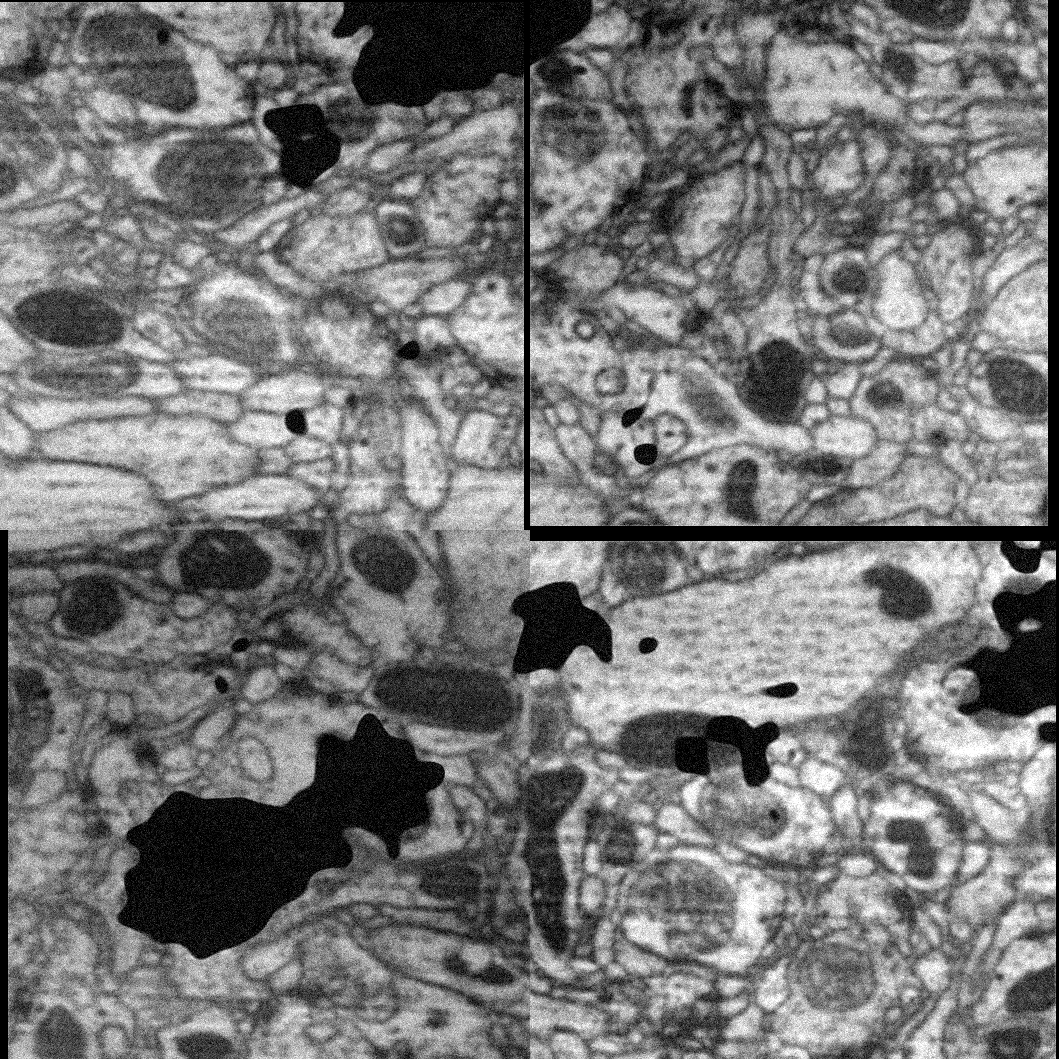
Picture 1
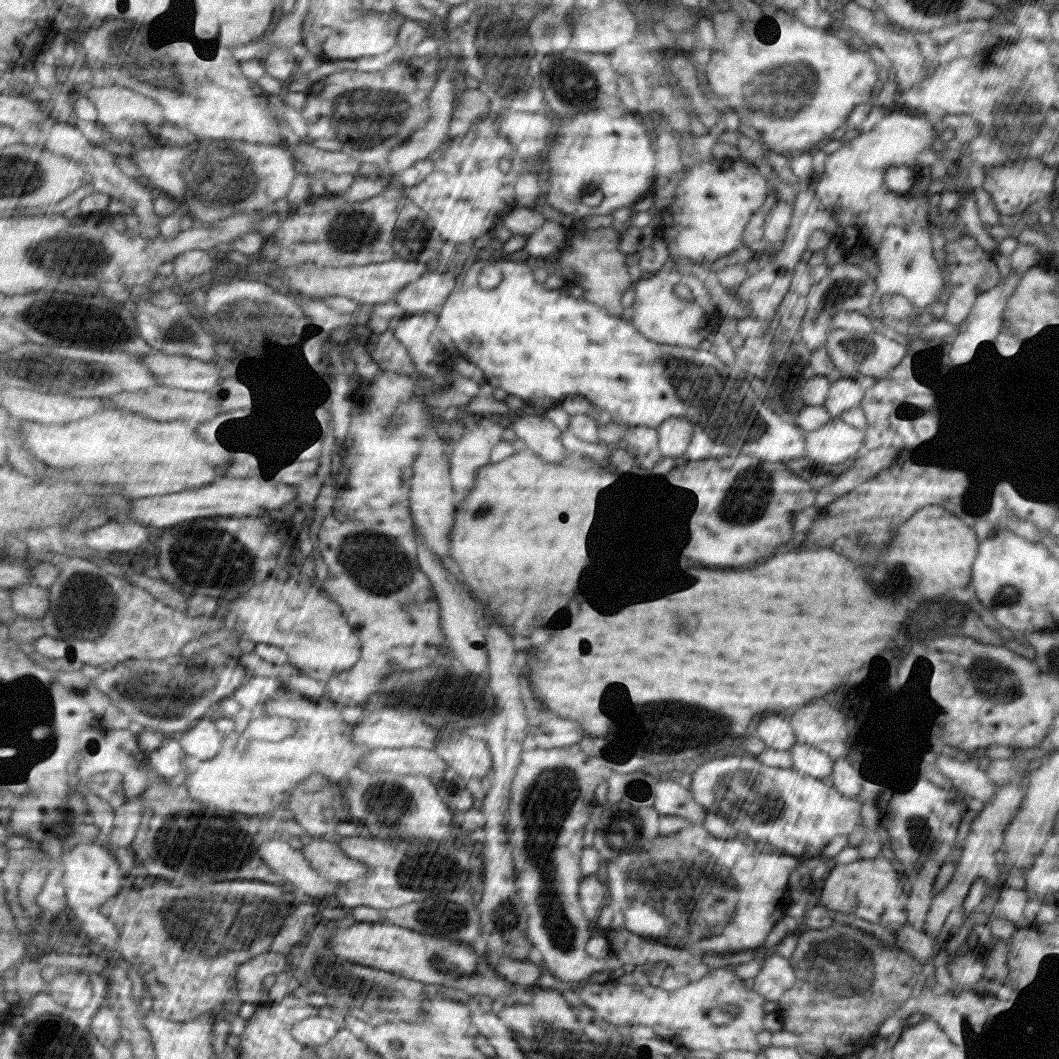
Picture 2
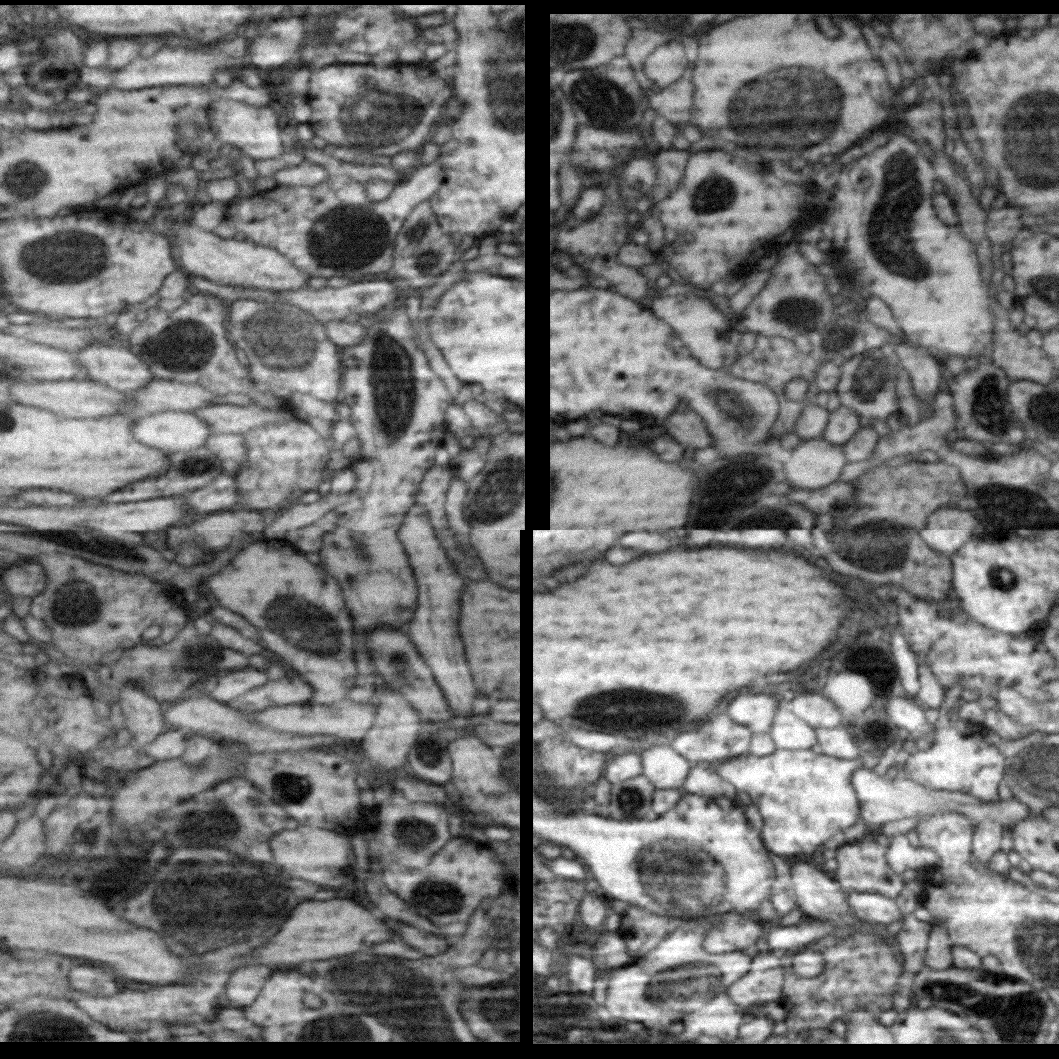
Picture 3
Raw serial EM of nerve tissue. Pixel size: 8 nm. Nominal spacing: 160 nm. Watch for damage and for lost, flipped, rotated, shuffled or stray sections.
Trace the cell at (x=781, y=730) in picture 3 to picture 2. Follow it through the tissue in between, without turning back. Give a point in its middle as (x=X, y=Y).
(x=805, y=759)

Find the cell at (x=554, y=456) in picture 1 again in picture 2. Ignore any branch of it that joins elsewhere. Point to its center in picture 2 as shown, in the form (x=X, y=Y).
(x=545, y=439)

